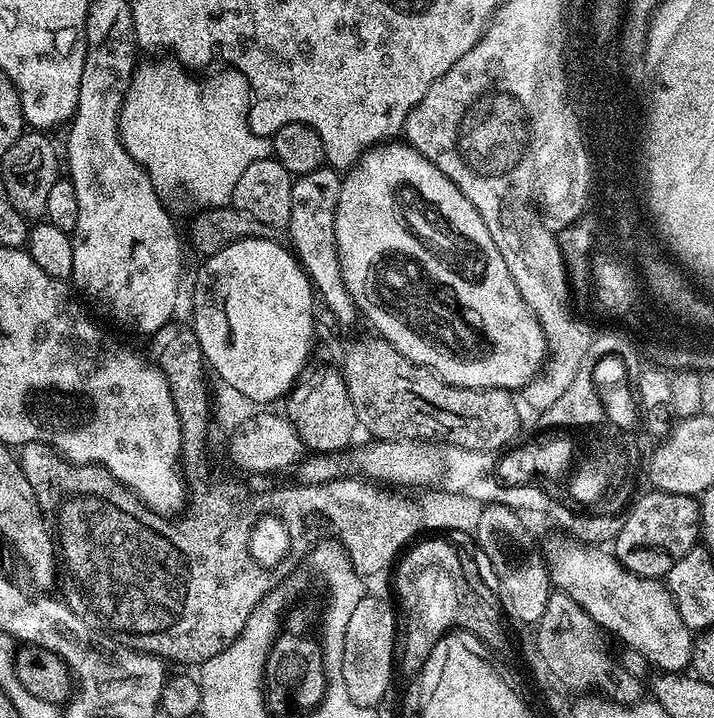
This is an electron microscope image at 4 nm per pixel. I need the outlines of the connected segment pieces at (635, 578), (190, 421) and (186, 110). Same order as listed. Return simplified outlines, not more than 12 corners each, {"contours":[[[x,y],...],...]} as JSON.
{"contours":[[[575,538],[548,574],[605,633],[661,673],[692,663],[694,633],[663,579]],[[191,327],[151,333],[182,426],[181,461],[205,483],[210,384]],[[141,63],[122,146],[161,194],[232,203],[272,156],[248,83]]]}

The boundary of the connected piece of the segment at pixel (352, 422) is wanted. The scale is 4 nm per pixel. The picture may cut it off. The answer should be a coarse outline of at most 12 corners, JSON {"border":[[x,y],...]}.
{"border":[[335,367],[301,372],[286,415],[316,454],[338,454],[358,432]]}

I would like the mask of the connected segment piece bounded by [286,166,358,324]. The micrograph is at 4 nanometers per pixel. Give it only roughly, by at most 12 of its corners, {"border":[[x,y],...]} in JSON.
{"border":[[341,173],[293,179],[286,240],[340,324],[358,320],[334,238]]}

